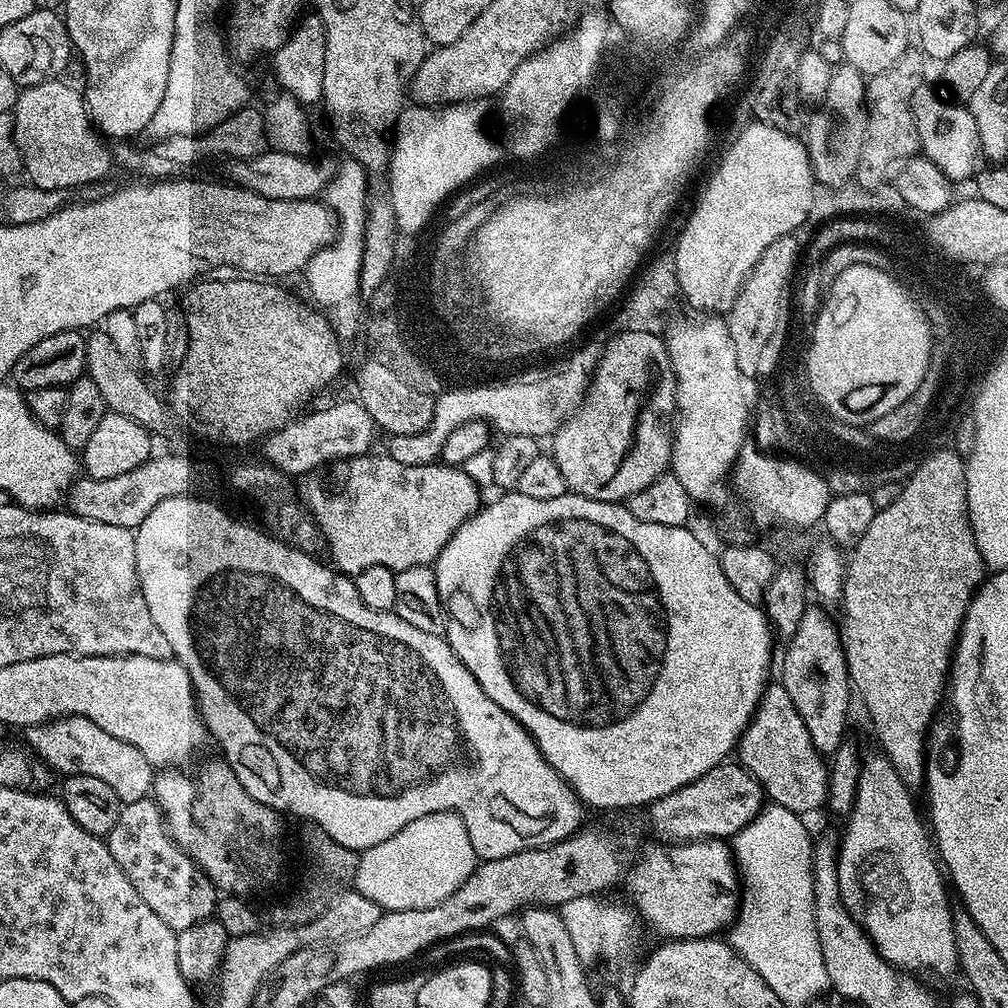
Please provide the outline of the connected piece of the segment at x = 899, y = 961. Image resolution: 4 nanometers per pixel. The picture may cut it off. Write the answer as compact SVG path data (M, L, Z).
M883 754L875 755L863 757L854 806L846 817L848 829L844 832L844 842L842 840L838 846L836 877L840 897L848 913L872 939L883 960L908 974L933 972L936 976L948 976L958 968L952 925L954 910L948 906L948 894L942 884L944 876L934 840L922 819L921 809L919 812L912 801L913 789L906 787L902 778L898 778L898 770L894 770Z

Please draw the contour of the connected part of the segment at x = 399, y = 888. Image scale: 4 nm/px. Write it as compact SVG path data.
M435 812L414 818L386 842L363 849L354 888L383 911L418 910L450 898L470 878L477 863L464 819L457 812Z

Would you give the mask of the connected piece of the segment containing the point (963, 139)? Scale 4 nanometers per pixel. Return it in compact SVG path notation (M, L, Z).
M921 86L918 90L914 90L912 99L912 113L916 119L920 152L930 162L934 162L938 170L942 170L942 174L948 181L971 181L982 160L978 142L978 126L974 126L974 118L970 118L967 107L951 99L943 100L934 89L928 87Z

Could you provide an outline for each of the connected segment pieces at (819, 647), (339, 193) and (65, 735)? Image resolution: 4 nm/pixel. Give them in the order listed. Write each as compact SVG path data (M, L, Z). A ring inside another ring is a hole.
M808 606L802 614L802 622L798 622L798 630L787 644L779 683L783 684L786 694L790 694L790 702L794 702L798 714L802 714L812 745L821 754L831 754L846 738L844 730L848 726L850 681L841 629L822 609Z
M351 158L345 159L340 173L333 175L328 181L327 188L322 193L323 203L327 204L336 213L336 239L327 248L321 248L310 258L306 269L307 291L316 288L311 293L311 299L317 305L325 309L334 307L337 302L344 300L344 296L353 293L352 288L360 291L360 267L364 254L364 225L368 217L368 204L370 191L368 192L368 180L366 171L362 165Z
M57 718L27 729L26 736L29 740L27 743L53 773L102 778L102 782L106 782L106 786L118 794L121 805L138 802L151 793L154 766L144 757L142 750L138 750L138 746L130 746L130 742L114 738L114 734L106 734L106 730L102 730L102 726L97 726L95 722L90 722L90 718Z

